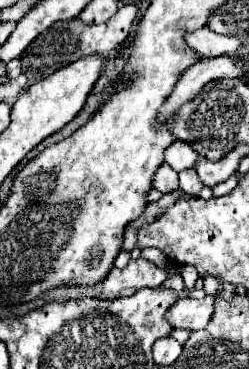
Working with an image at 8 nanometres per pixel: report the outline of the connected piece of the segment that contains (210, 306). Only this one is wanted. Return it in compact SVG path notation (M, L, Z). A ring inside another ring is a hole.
M205 296L203 300L195 298L179 298L169 310L169 322L175 328L201 330L209 324L215 312L215 298Z

